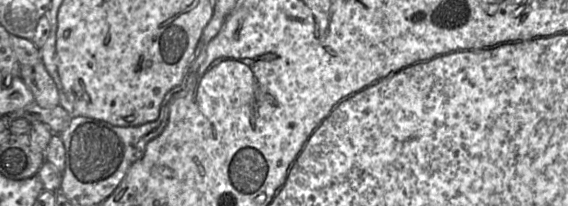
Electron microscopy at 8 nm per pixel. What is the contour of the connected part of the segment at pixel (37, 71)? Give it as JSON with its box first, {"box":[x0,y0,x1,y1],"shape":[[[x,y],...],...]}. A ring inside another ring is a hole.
{"box":[20,59,59,108],"shape":[[[40,59],[35,64],[21,65],[20,77],[31,90],[35,102],[43,108],[59,105],[59,93],[52,77]]]}

